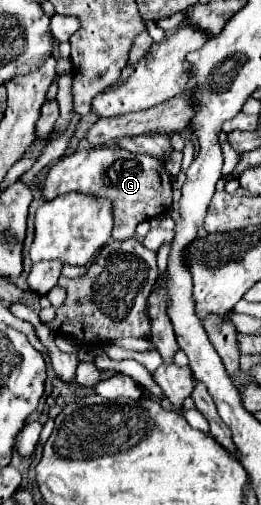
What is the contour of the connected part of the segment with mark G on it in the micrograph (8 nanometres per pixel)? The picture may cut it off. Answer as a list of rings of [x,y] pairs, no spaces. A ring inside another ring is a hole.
[[[119,145],[97,147],[89,151],[75,151],[67,157],[61,157],[55,165],[51,165],[45,185],[41,189],[43,199],[55,199],[63,193],[85,193],[97,195],[113,201],[113,239],[125,241],[135,235],[135,225],[141,221],[149,221],[151,217],[163,215],[171,207],[171,175],[165,171],[161,159],[129,153]]]

